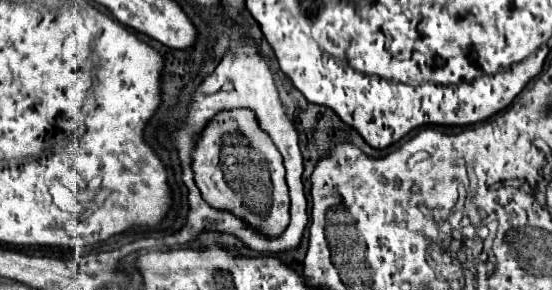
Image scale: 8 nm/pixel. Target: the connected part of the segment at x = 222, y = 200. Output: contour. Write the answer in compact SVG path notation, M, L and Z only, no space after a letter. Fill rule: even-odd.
M247 108L221 110L219 116L207 120L203 130L193 134L193 142L191 168L203 198L215 208L231 210L265 236L279 236L289 224L285 168L279 150L271 144L267 132L259 128L255 112Z

